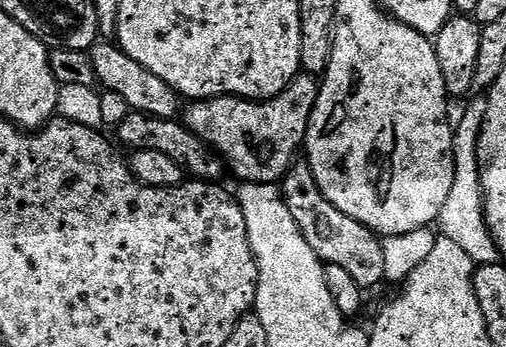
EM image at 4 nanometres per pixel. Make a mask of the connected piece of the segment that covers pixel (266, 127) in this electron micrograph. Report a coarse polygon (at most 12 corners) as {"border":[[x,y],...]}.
{"border":[[320,81],[278,97],[203,97],[184,124],[239,182],[281,182]]}

